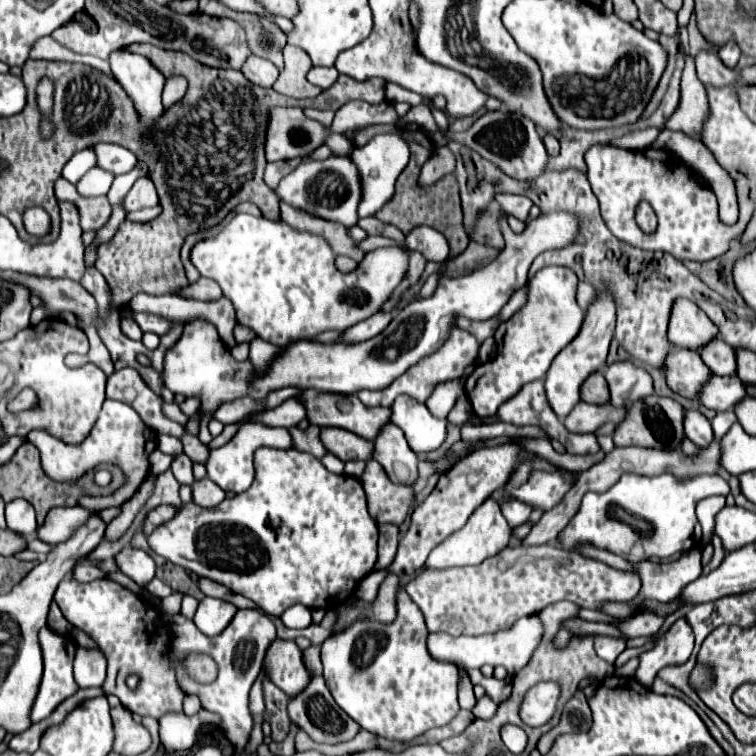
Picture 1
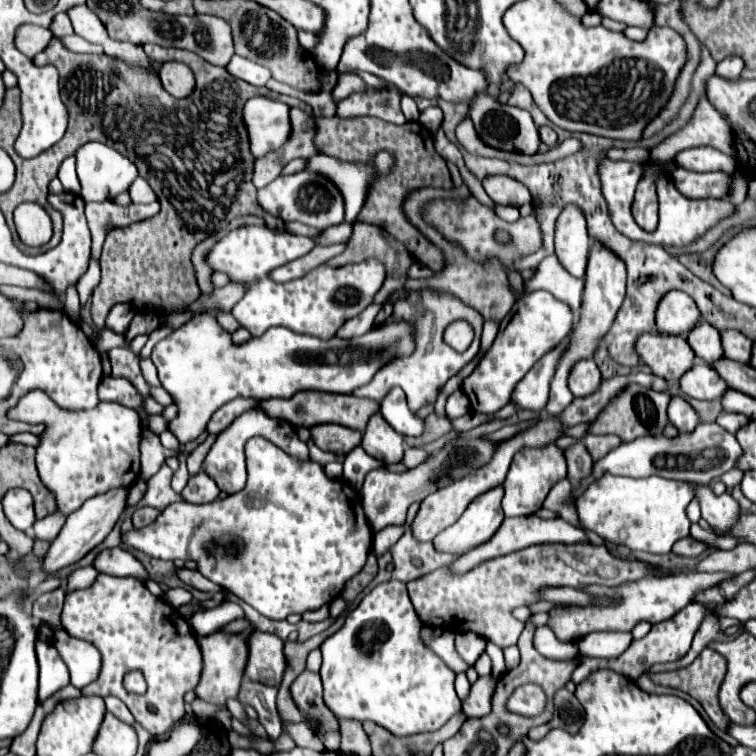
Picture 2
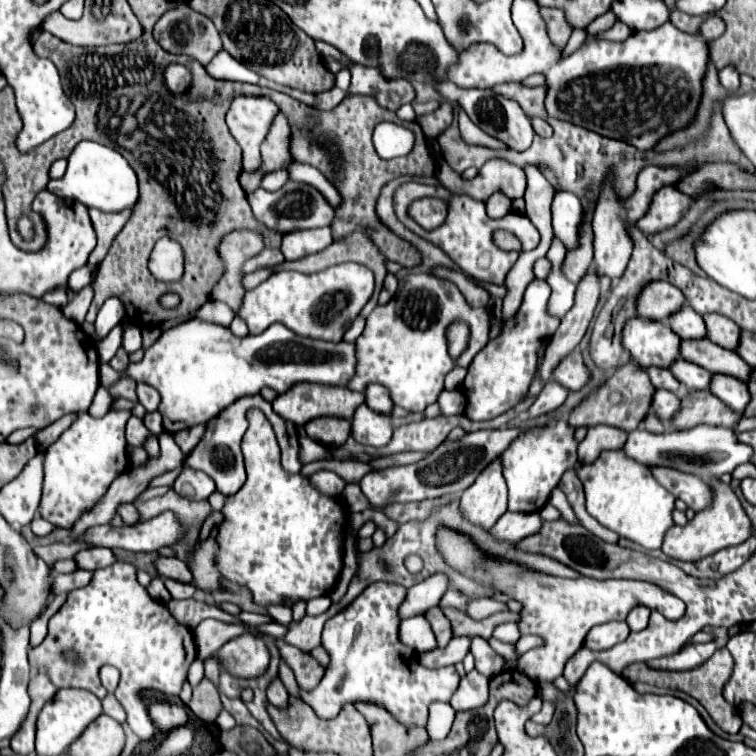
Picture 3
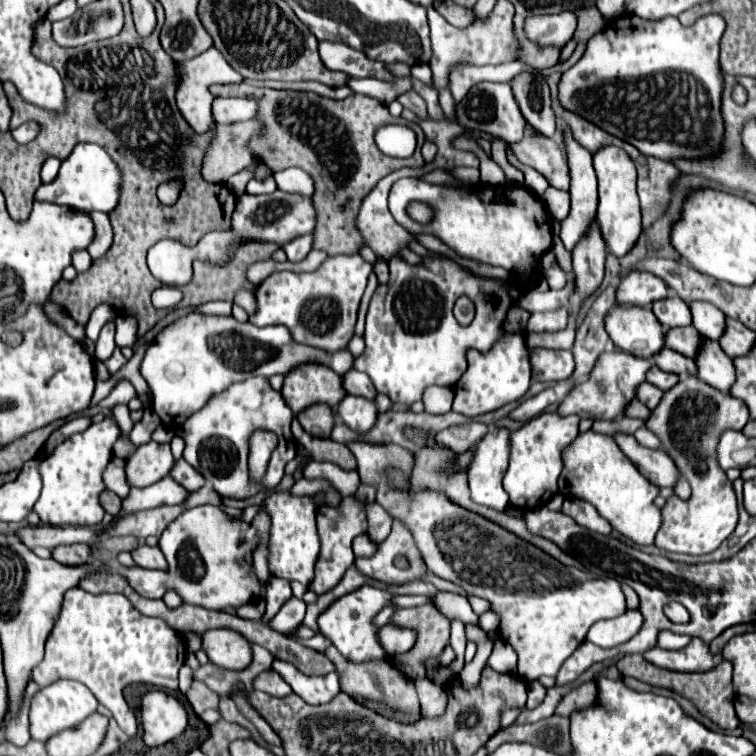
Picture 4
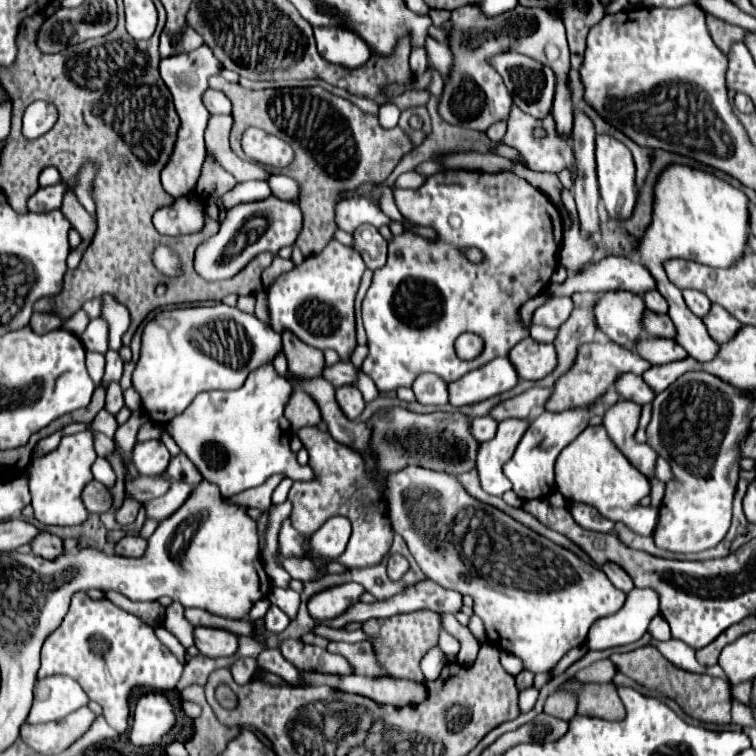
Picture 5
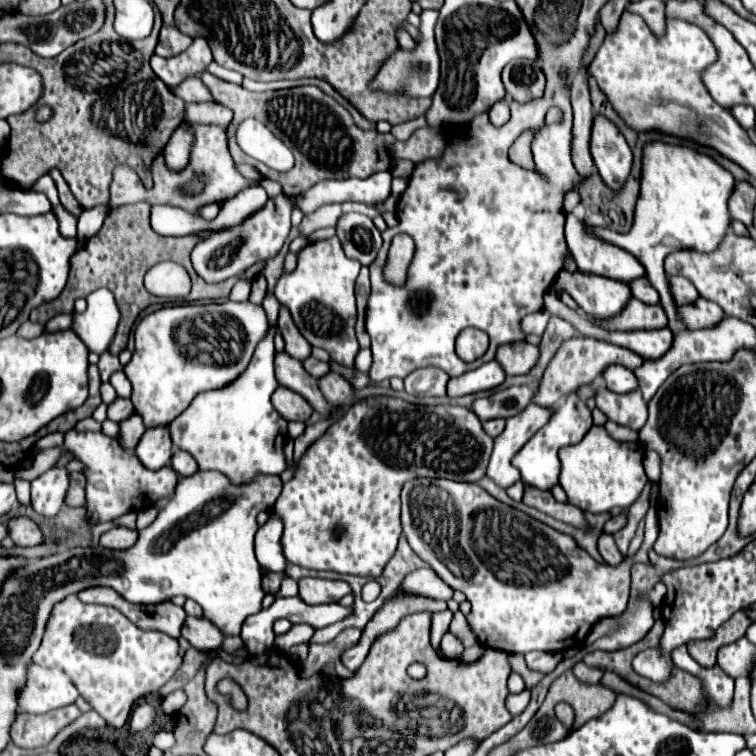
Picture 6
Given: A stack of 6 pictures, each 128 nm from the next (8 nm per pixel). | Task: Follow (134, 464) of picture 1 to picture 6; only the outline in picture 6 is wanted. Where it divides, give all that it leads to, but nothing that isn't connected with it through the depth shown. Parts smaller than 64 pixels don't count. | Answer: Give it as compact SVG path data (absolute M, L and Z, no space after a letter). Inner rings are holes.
M64 456L54 468L32 480L32 506L42 516L54 516L64 506L64 496L68 490L68 470L62 466L70 462L70 456Z

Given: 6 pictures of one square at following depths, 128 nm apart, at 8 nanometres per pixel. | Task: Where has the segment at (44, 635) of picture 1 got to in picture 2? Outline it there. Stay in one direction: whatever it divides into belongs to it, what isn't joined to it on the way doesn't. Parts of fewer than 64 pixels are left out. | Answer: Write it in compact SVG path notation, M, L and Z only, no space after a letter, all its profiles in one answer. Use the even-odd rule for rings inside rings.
M36 642L36 658L40 666L40 700L46 700L56 690L70 684L70 674L50 642Z

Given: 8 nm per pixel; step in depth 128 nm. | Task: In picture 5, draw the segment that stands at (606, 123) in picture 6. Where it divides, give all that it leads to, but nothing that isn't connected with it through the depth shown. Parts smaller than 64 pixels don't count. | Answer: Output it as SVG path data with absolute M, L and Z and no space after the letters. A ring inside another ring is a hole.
M608 134L596 136L596 164L598 164L598 184L600 184L600 196L604 202L604 208L608 216L622 220L628 218L636 204L636 186L634 186L634 160L630 150Z

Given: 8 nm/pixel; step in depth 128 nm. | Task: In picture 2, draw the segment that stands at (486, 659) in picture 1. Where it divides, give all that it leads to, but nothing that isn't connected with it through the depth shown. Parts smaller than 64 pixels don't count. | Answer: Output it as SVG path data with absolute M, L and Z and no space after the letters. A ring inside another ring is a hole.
M456 632L454 644L456 644L456 652L466 664L474 664L476 658L486 648L486 640L474 632Z

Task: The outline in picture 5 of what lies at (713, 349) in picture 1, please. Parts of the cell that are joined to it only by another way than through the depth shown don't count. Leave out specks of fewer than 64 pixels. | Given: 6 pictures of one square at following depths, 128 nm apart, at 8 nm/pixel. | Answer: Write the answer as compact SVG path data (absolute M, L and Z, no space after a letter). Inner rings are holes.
M648 290L648 292L644 292L642 298L644 298L644 304L646 304L648 310L660 312L660 314L668 312L668 304L666 304L666 300L662 298L662 294L658 290Z

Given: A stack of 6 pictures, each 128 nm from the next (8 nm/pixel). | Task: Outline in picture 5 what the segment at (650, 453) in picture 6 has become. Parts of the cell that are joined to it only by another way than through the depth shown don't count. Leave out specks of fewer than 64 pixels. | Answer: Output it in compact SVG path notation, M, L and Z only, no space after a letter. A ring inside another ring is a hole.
M658 458L658 460L656 460L656 464L654 464L654 474L656 474L656 478L662 480L662 482L668 482L668 480L672 478L670 468L668 468L668 462L666 462L664 458Z

